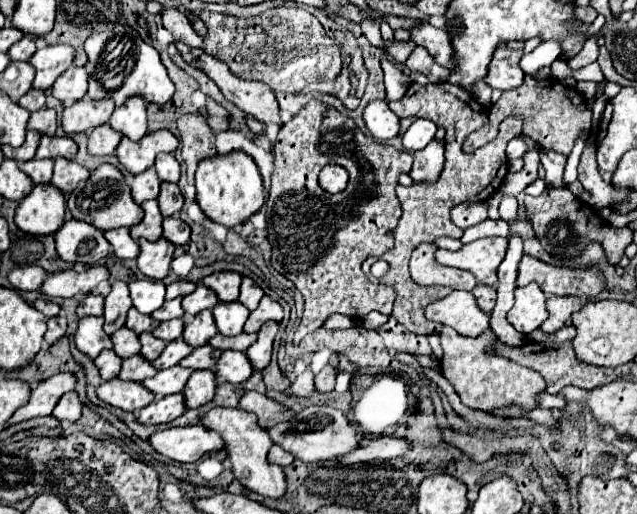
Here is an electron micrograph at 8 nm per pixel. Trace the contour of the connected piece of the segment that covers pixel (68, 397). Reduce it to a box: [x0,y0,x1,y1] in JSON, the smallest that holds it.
[53,391,83,421]

